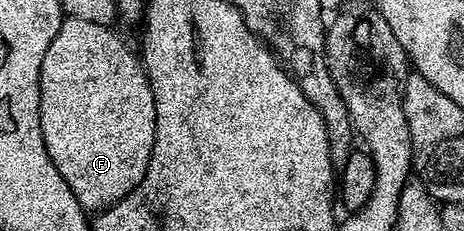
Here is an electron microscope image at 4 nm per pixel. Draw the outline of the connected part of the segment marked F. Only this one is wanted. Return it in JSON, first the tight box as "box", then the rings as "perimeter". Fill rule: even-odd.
{"box":[39,18,156,211],"perimeter":[[[65,18],[42,59],[39,121],[47,155],[86,211],[107,210],[133,191],[145,175],[156,132],[153,90],[137,54],[135,57],[107,24]]]}

